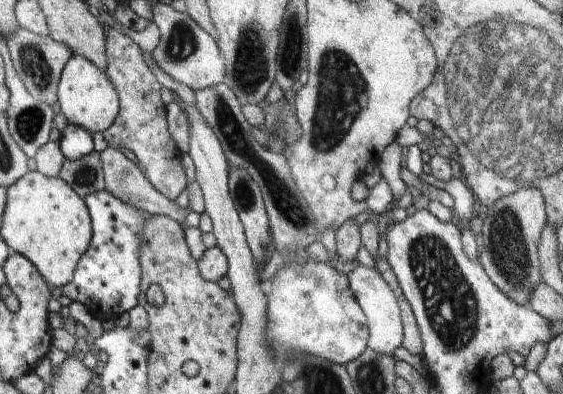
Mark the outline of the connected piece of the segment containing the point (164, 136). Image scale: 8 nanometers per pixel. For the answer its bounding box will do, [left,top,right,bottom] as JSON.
[102,24,187,200]

